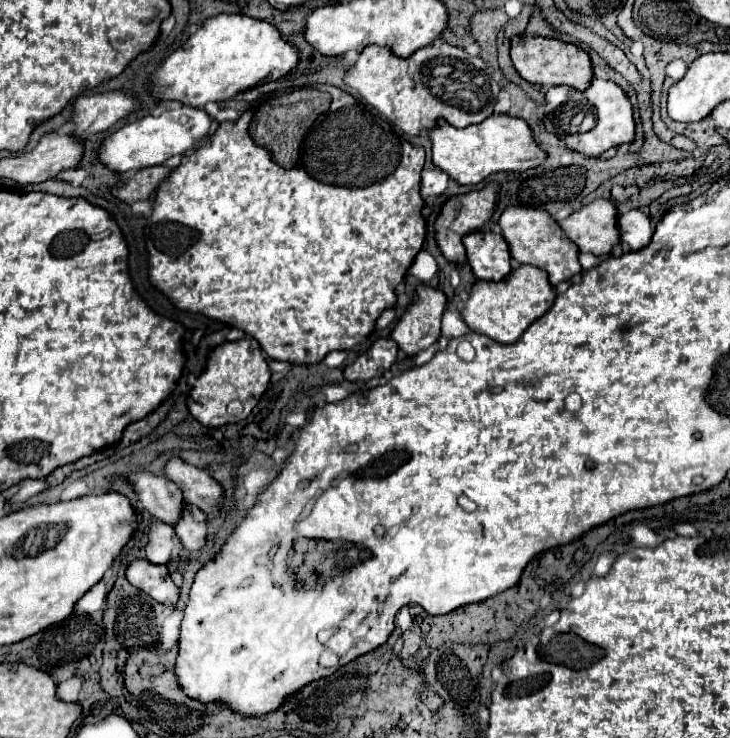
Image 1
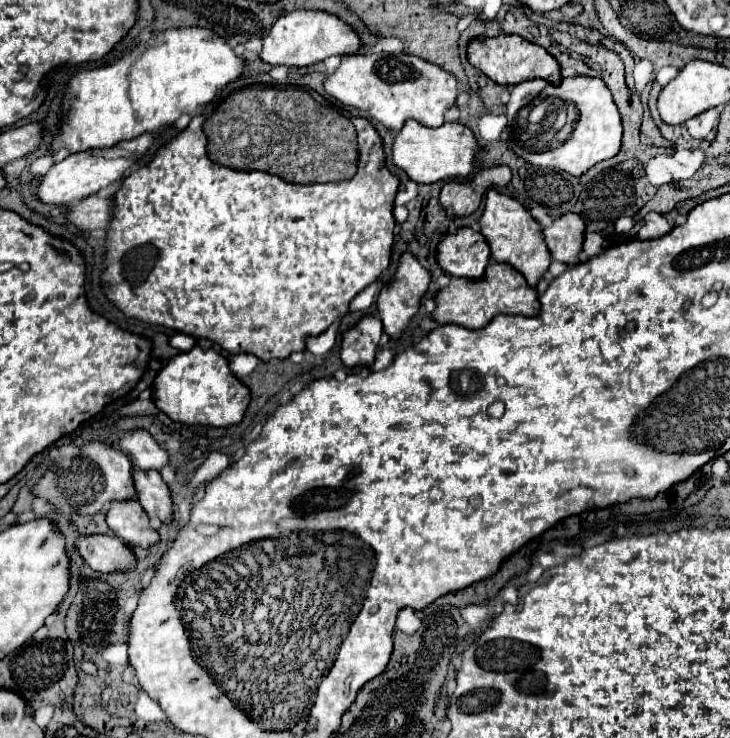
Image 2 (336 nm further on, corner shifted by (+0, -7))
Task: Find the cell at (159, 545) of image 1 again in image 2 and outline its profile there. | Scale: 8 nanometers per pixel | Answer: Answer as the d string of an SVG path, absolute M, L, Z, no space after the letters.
M138 500L110 504L106 522L112 532L130 546L150 550L152 546L160 544L160 534L150 526L150 518Z

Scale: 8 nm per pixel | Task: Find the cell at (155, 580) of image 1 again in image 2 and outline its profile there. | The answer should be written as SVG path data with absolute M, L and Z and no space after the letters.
M116 536L80 538L78 548L92 570L98 572L128 572L136 568L136 554Z

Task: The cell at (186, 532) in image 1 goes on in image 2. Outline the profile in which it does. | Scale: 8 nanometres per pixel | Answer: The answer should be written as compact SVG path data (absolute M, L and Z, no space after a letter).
M134 472L134 484L138 492L138 502L150 518L158 518L170 524L174 518L174 504L168 484L158 472Z

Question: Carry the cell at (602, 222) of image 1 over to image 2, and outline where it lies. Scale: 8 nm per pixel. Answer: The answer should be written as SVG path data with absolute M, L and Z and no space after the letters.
M564 214L554 220L552 226L544 228L544 240L550 248L554 260L568 266L578 264L578 254L582 252L586 224L578 214Z

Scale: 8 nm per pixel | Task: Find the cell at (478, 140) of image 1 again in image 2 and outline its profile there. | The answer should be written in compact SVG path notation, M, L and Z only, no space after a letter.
M408 120L398 132L392 152L394 164L406 170L410 180L418 184L434 184L440 180L468 180L474 172L476 156L482 152L482 146L474 132L460 122L446 122L440 128L430 128L416 120Z

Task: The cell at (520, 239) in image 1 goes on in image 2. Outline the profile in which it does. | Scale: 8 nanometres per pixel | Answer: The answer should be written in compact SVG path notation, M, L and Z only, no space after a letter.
M494 188L488 190L484 214L480 218L480 232L488 240L488 246L490 246L490 252L492 252L492 260L512 264L518 272L522 272L522 276L526 276L526 280L528 280L528 284L532 288L548 272L550 262L552 262L552 254L550 254L550 250L548 250L546 242L544 242L542 226L514 198L504 196L504 194L496 192Z

